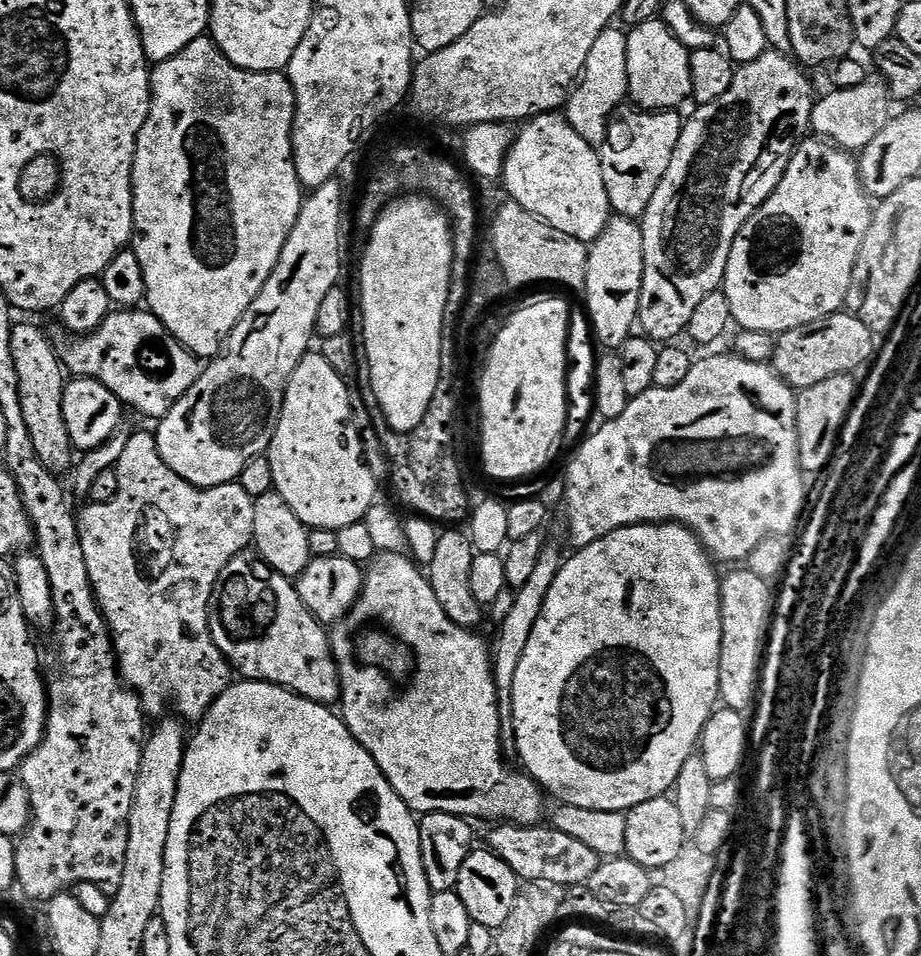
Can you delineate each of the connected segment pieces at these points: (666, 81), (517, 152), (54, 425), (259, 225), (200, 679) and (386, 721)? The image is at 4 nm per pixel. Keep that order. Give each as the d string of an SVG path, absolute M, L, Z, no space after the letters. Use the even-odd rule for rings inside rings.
M653 18L642 22L628 32L628 96L637 109L650 112L667 112L679 109L680 103L692 94L690 50L666 27L663 19Z
M559 111L543 112L541 116L533 116L531 120L523 125L524 128L513 139L511 148L508 149L507 156L504 157L504 175L502 184L508 187L508 192L515 203L521 204L530 214L534 214L538 219L545 220L550 226L554 226L554 230L562 230L562 234L570 234L572 238L578 238L585 242L596 241L606 230L608 221L613 215L612 203L606 194L606 182L602 182L602 166L600 165L599 151L591 144L586 142L586 138L582 138L582 134L578 134L578 130L574 130L574 126L569 122L567 115L561 114Z
M13 323L10 334L10 348L18 370L18 394L22 398L22 412L26 417L26 426L34 448L38 450L40 461L51 472L64 474L74 464L72 439L64 417L64 386L66 369L62 363L61 353L56 352L52 340L36 324Z
M211 35L200 36L186 50L174 54L174 58L159 61L151 69L150 87L152 101L142 134L138 134L138 146L134 154L132 171L132 197L134 198L134 251L138 262L142 262L142 274L146 278L146 308L164 323L174 339L196 356L215 358L221 355L229 336L238 322L250 310L254 298L266 286L274 266L280 260L282 246L298 218L306 199L305 189L298 178L296 162L292 157L292 127L296 114L296 94L284 72L251 72L242 70L226 58Z
M151 431L135 432L130 435L126 444L126 450L122 453L122 458L115 466L118 478L118 494L110 502L89 503L89 508L85 512L81 511L78 516L80 526L80 541L82 542L82 554L86 554L86 566L90 574L92 588L96 592L96 600L100 603L100 608L104 612L104 617L108 622L108 629L112 631L112 644L116 648L116 663L120 669L120 674L124 678L124 683L140 697L141 701L149 709L156 712L163 710L167 704L176 704L176 708L185 721L200 722L207 717L213 704L219 699L220 695L234 683L234 669L232 663L228 661L216 645L212 637L212 626L210 623L210 613L214 608L214 597L218 592L220 575L222 570L236 556L245 551L244 548L253 543L256 535L256 502L253 496L246 494L242 490L239 482L214 486L213 488L199 488L190 482L186 482L162 458L162 454L156 445L156 437Z
M403 551L380 552L367 565L364 589L360 591L359 600L356 601L352 611L331 629L332 653L336 657L336 664L340 667L344 725L351 730L353 738L372 755L374 762L382 770L382 774L388 779L392 789L400 795L402 802L406 802L406 806L412 809L413 813L441 812L471 818L473 821L492 820L491 822L521 824L522 826L543 825L545 823L544 799L546 799L544 789L523 771L515 772L514 769L504 765L506 752L502 747L500 734L499 696L496 693L493 672L494 656L489 645L487 648L476 637L475 631L455 624L449 618L446 610L442 610L442 602L438 602L438 594L434 594L432 583L428 580L425 569L421 565L419 568L410 557L404 555Z

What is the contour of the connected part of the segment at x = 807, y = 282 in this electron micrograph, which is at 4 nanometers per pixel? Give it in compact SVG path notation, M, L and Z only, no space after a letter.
M804 138L792 151L790 162L782 174L782 182L762 202L760 209L742 226L730 258L722 290L730 298L733 321L746 331L773 334L789 332L818 322L845 307L852 285L858 250L872 225L873 201L864 188L857 157L836 147L831 140Z

